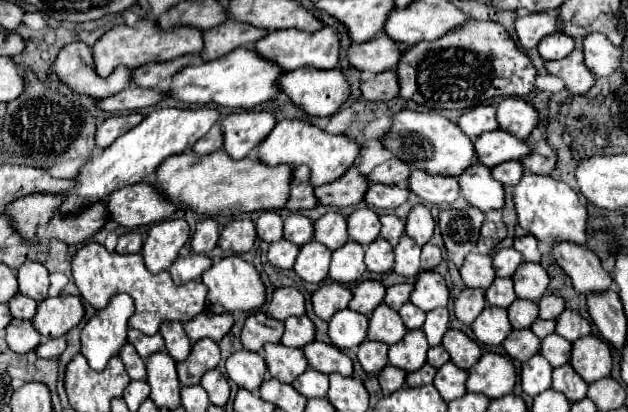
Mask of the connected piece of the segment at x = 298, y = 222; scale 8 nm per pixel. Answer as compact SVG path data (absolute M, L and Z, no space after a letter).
M292 213L286 217L284 221L284 239L288 239L290 243L302 247L308 241L314 239L314 225L308 217L300 215L300 213Z

